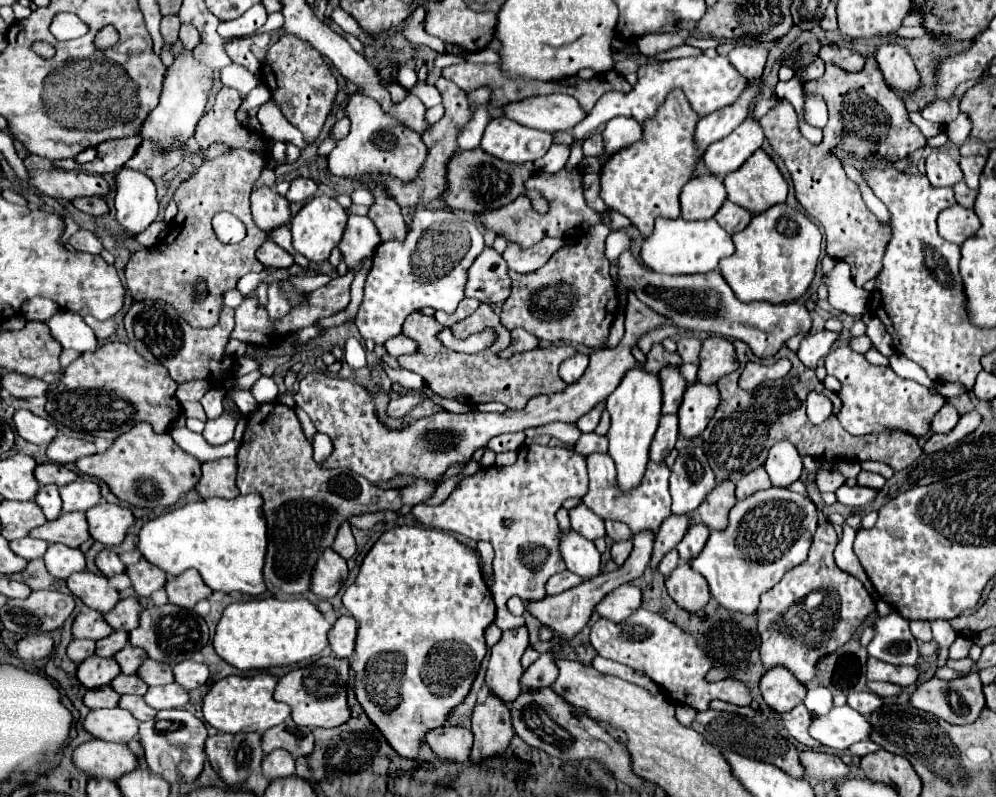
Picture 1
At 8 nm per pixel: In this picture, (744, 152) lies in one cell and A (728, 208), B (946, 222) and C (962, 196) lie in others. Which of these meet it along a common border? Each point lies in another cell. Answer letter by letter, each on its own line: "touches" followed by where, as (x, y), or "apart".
A: apart
B: apart
C: apart

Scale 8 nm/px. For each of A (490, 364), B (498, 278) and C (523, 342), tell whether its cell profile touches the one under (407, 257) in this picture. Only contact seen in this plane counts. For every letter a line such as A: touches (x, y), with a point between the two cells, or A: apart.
A: touches (406, 319)
B: touches (467, 270)
C: apart

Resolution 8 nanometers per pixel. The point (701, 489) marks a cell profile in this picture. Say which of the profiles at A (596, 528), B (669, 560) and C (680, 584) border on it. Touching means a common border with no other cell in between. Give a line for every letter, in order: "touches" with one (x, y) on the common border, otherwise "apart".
A: apart
B: apart
C: apart

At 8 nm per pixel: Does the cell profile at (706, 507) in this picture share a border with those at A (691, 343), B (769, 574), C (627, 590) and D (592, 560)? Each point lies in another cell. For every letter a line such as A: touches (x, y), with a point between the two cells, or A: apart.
A: apart
B: touches (727, 519)
C: apart
D: apart

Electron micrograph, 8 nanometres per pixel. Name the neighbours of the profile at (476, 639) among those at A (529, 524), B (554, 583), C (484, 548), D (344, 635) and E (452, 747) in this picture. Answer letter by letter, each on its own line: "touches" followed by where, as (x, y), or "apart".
A: touches (493, 601)
B: apart
C: touches (480, 564)
D: touches (356, 631)
E: touches (434, 729)

